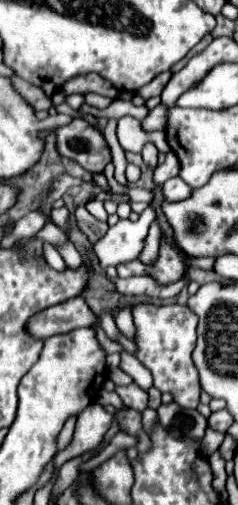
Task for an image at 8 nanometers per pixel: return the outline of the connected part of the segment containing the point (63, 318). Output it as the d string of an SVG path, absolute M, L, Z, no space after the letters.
M74 297L68 299L64 303L58 303L54 307L48 307L40 313L36 313L28 325L26 331L40 341L46 341L52 335L62 335L62 333L70 333L78 327L90 327L97 325L97 338L101 347L107 354L121 352L123 347L114 341L110 341L106 337L105 332L100 326L99 317L92 313L92 309L86 305L86 301L82 297Z

